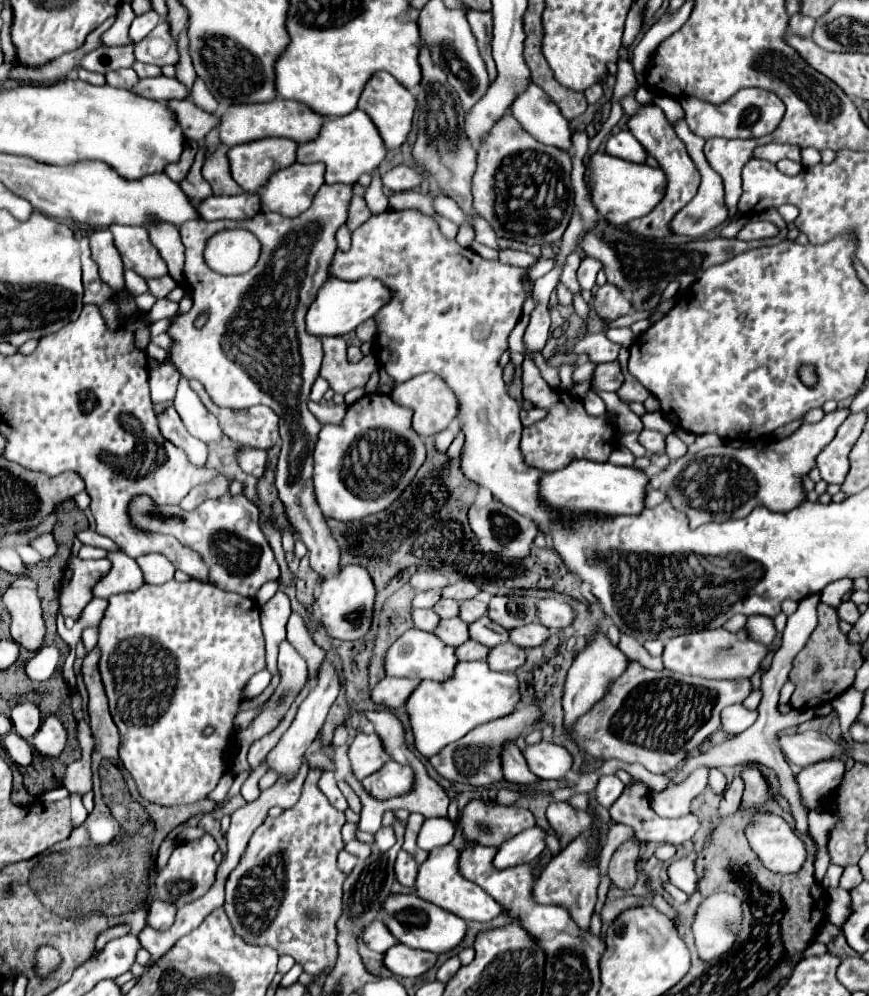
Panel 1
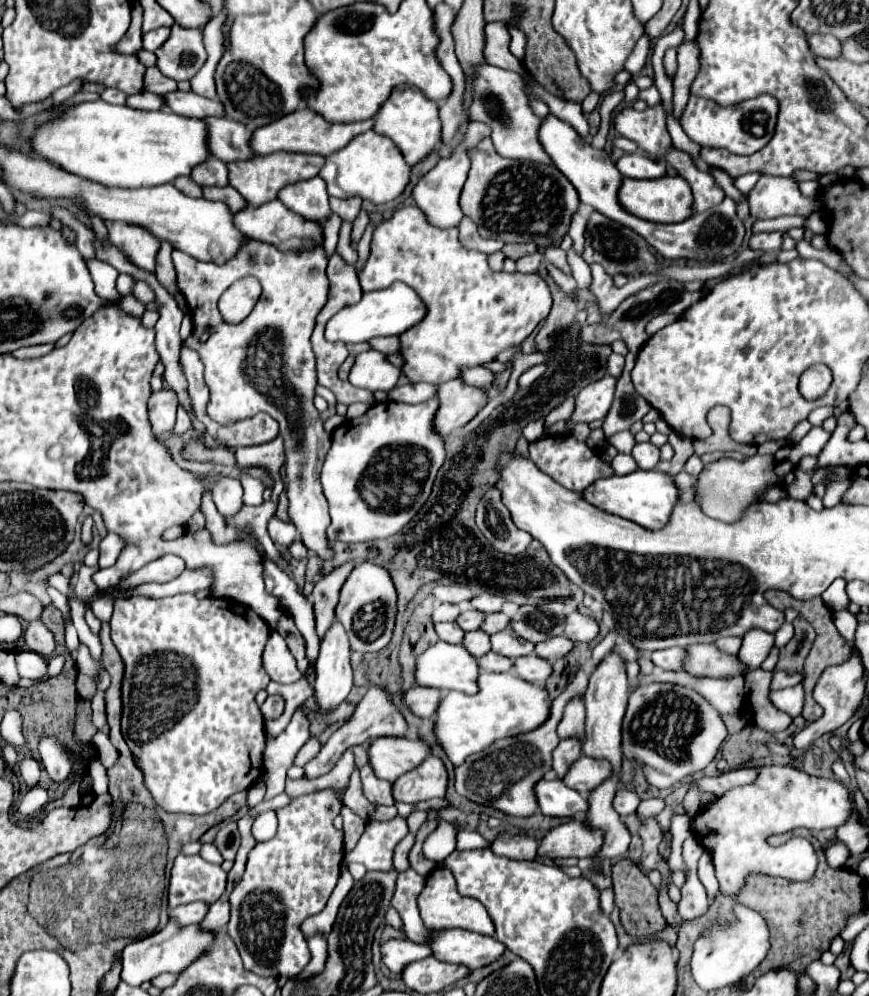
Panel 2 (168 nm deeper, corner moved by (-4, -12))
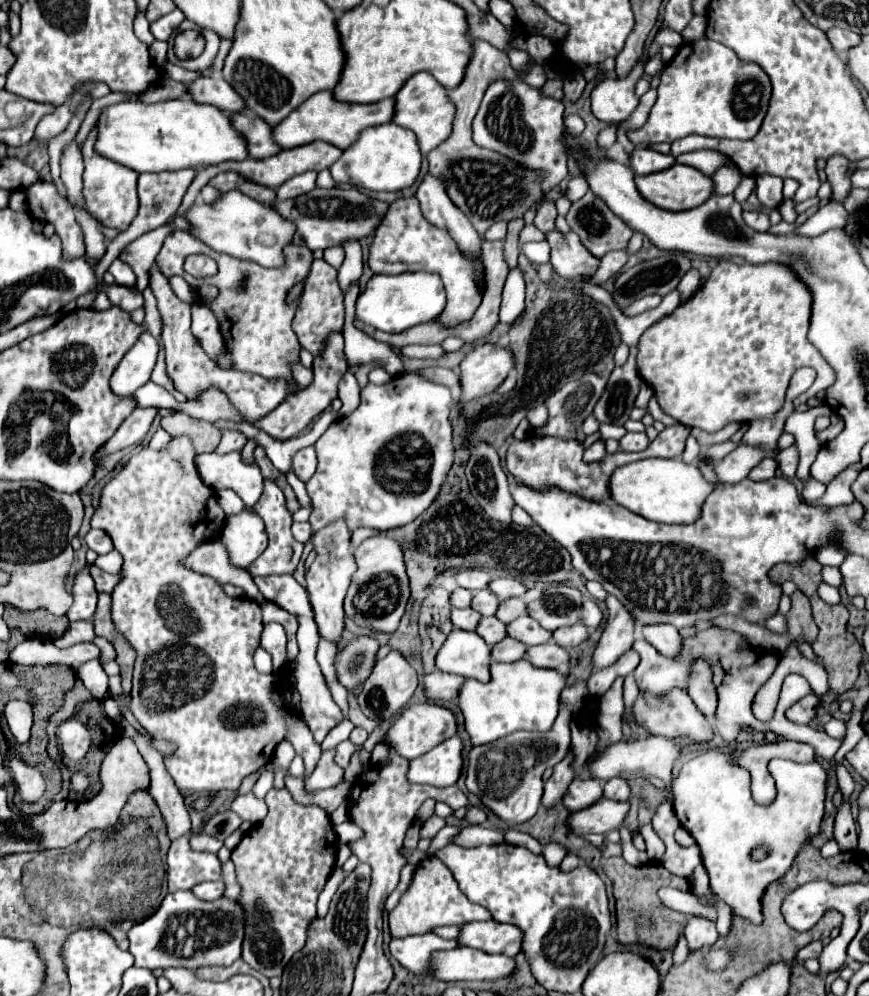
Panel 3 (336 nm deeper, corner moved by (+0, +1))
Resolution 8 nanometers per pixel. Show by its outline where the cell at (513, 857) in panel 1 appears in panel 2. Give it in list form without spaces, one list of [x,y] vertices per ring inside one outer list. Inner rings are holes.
[[[573,819],[551,829],[537,847],[539,857],[563,859],[563,857],[593,857],[603,843],[603,833],[583,825],[581,819]]]

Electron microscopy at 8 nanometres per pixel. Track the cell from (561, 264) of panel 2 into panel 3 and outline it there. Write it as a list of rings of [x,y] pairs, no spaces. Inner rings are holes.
[[[543,200],[541,206],[539,206],[539,210],[537,210],[537,216],[535,216],[535,226],[537,226],[541,232],[555,230],[555,216],[557,216],[555,202]]]

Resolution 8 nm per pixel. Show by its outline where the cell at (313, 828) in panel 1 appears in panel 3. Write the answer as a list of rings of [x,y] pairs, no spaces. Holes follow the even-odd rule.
[[[273,788],[265,796],[265,804],[269,808],[267,816],[253,824],[245,836],[241,838],[239,846],[233,850],[231,860],[237,866],[237,878],[243,886],[239,902],[245,908],[245,942],[243,942],[243,960],[257,972],[265,974],[267,978],[281,976],[283,968],[291,960],[295,952],[299,952],[307,938],[307,926],[311,918],[317,916],[317,896],[321,894],[327,878],[335,868],[337,856],[337,836],[333,824],[319,806],[301,806],[297,804],[287,788]]]

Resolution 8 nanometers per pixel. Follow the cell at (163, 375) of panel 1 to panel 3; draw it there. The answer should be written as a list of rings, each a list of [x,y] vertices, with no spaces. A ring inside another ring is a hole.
[[[155,408],[133,410],[131,416],[127,416],[127,420],[123,420],[123,424],[117,428],[117,432],[95,452],[95,458],[101,460],[101,458],[105,458],[117,450],[123,450],[127,446],[137,444],[147,434],[155,414],[157,414]]]

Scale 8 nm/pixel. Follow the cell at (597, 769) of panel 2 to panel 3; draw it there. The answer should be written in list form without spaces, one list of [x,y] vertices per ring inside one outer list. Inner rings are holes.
[[[649,736],[645,740],[635,740],[635,742],[617,742],[595,756],[595,760],[589,764],[589,772],[593,778],[597,778],[601,782],[607,782],[609,778],[615,778],[615,776],[621,776],[625,780],[655,776],[666,786],[670,786],[673,764],[681,756],[683,748],[685,748],[683,742],[671,740],[667,736]],[[673,750],[677,750],[677,752],[673,752]]]

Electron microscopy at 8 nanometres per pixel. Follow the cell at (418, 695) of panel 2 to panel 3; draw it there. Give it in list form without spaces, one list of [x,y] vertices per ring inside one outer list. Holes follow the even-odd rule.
[[[437,670],[425,676],[425,694],[429,700],[455,700],[463,684],[465,684],[463,676],[445,674]]]

